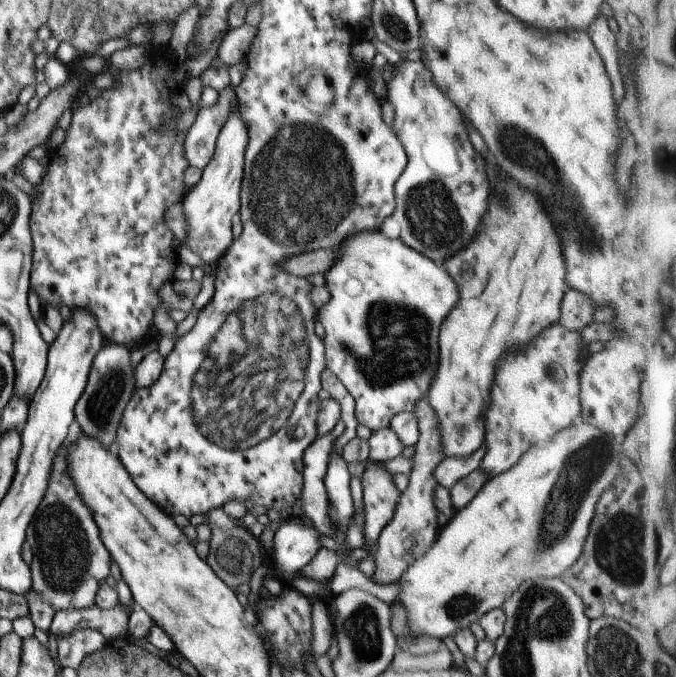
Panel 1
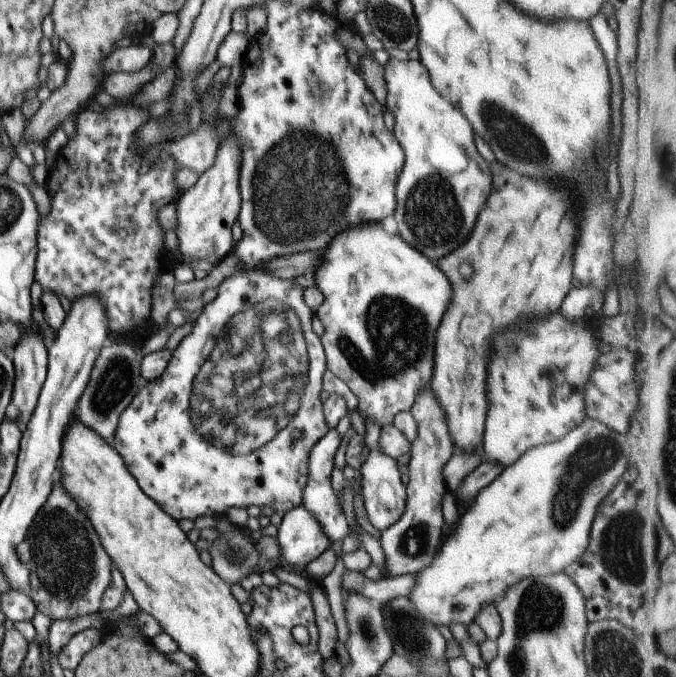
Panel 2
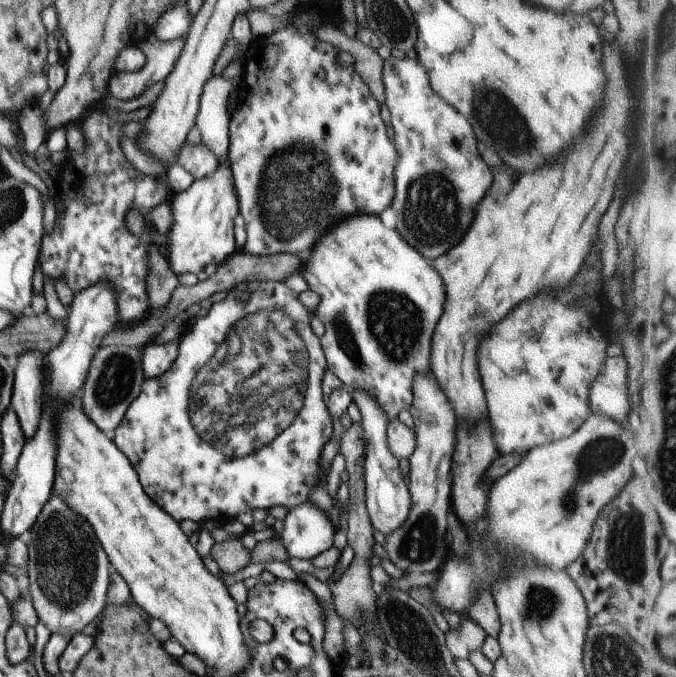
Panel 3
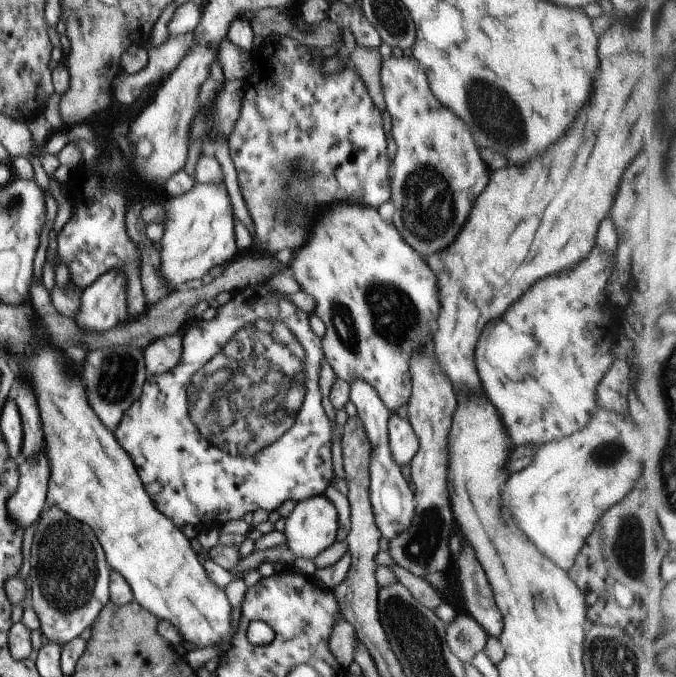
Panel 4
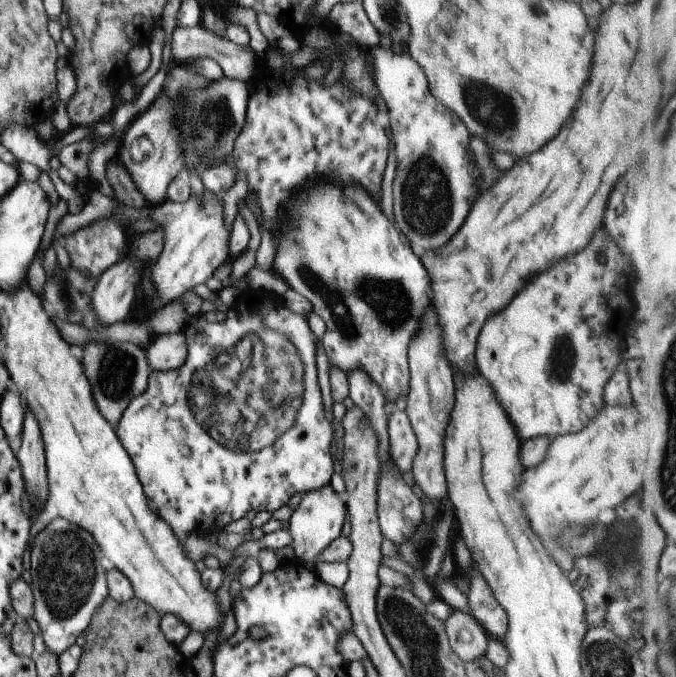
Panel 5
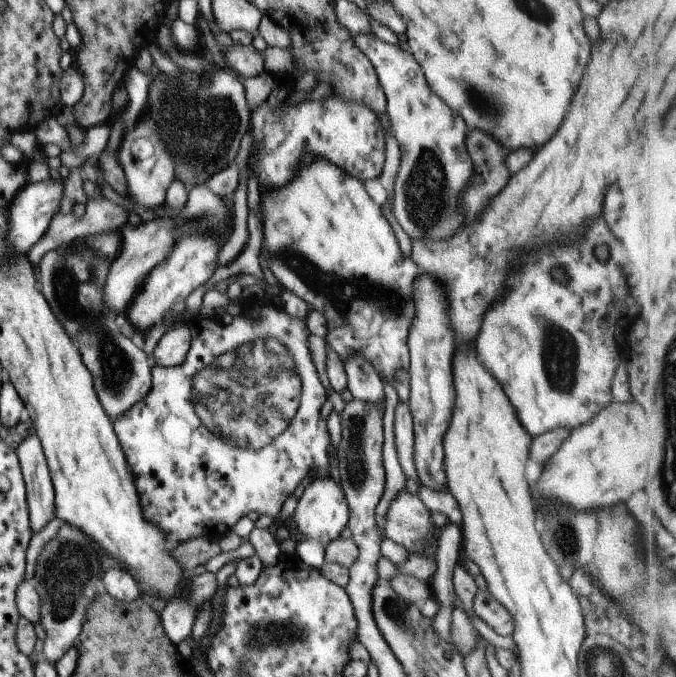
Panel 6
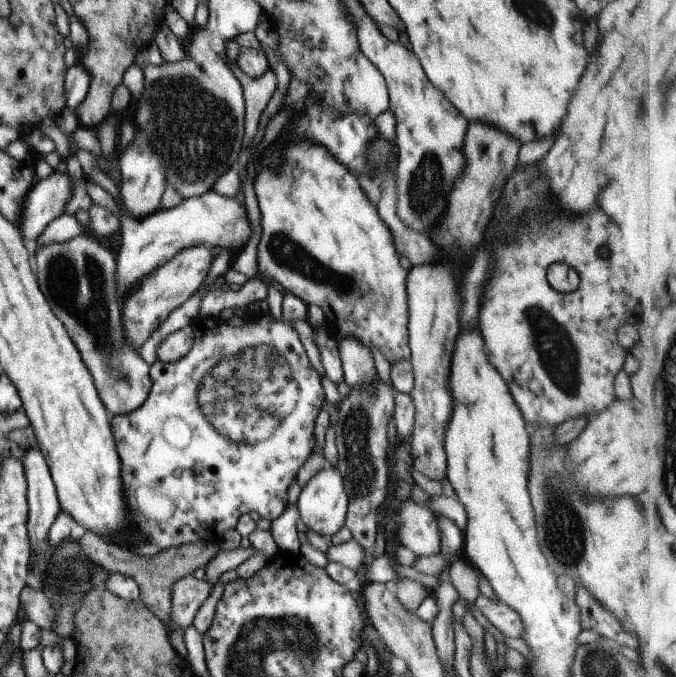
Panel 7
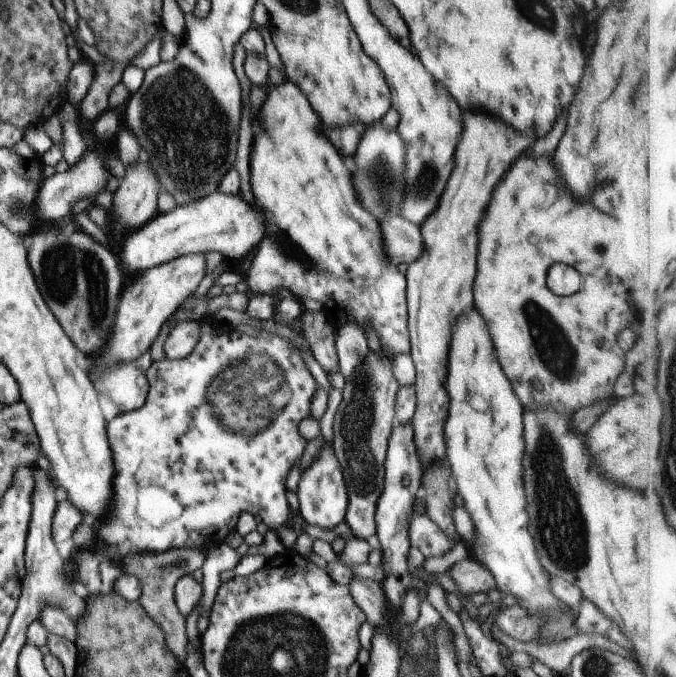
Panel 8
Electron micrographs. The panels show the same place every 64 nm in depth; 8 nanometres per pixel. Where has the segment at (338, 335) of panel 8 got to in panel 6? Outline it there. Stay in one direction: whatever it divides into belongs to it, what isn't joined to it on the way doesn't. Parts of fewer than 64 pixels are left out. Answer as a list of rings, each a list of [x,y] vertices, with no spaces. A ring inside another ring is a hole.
[[[353,353],[342,365],[346,376],[346,388],[352,398],[361,399],[363,402],[383,399],[380,376],[361,353]]]

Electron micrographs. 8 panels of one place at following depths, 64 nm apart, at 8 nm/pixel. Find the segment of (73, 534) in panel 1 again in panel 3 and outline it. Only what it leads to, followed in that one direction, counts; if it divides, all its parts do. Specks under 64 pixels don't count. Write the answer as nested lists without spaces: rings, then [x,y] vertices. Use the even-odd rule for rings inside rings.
[[[51,494],[43,508],[37,515],[36,522],[27,530],[30,534],[27,554],[27,586],[32,607],[37,618],[44,624],[50,634],[68,635],[71,637],[91,620],[97,618],[97,614],[104,610],[109,586],[110,562],[101,548],[99,541],[93,534],[93,529],[85,520],[75,516],[64,501]]]

